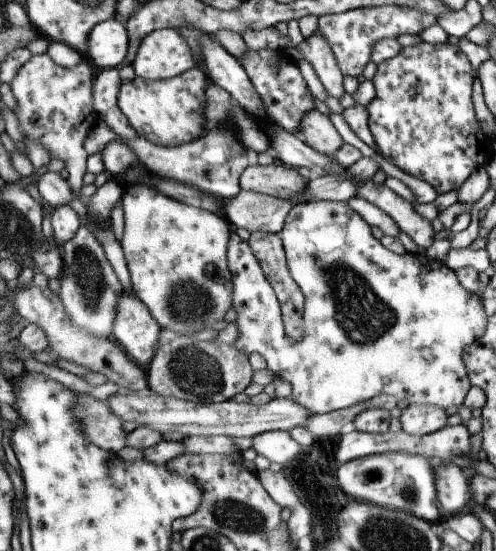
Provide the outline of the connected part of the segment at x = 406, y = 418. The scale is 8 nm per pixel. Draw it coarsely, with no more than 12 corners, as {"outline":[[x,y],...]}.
{"outline":[[409,404],[402,429],[424,437],[446,426],[444,409]]}

